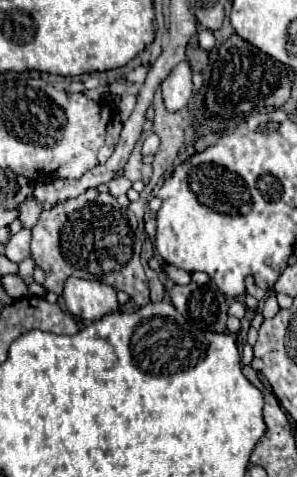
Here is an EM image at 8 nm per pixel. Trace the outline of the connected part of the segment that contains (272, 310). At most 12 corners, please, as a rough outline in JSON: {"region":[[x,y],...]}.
{"region":[[270,293],[262,303],[262,315],[274,317],[280,307],[276,295]]}

